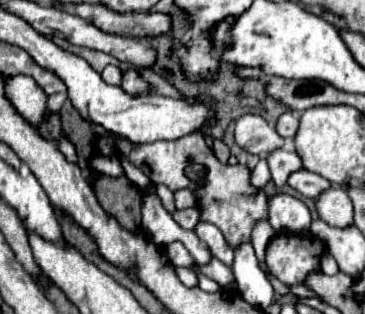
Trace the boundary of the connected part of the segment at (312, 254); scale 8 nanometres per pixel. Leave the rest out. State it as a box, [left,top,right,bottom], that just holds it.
[267,233,323,285]

